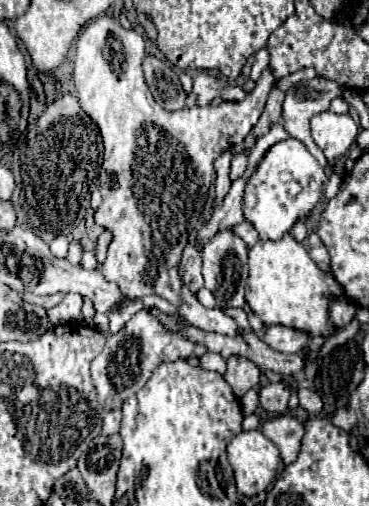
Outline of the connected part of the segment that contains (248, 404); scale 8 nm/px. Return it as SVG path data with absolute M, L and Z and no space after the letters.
M249 391L249 393L245 393L243 397L241 397L241 411L243 411L243 415L251 415L251 413L255 413L255 409L257 409L257 391Z

